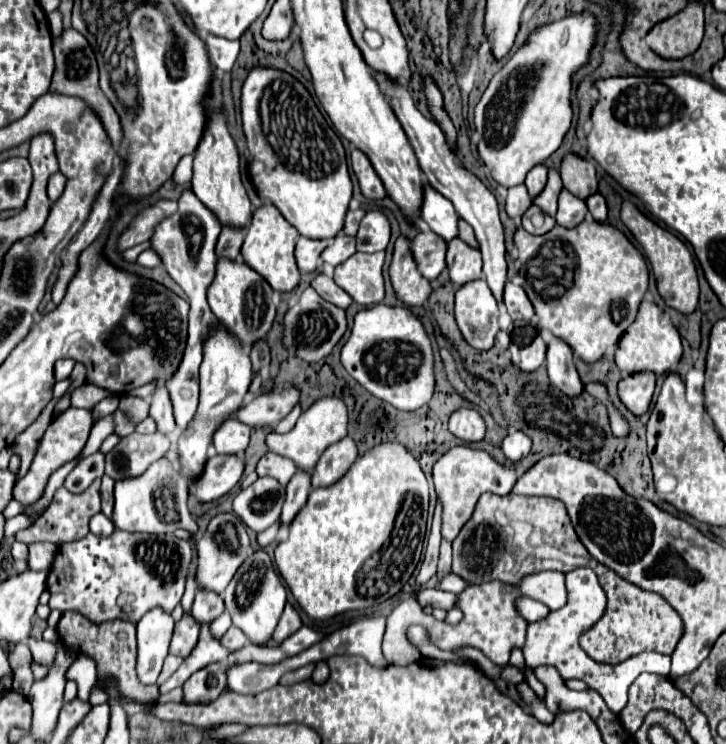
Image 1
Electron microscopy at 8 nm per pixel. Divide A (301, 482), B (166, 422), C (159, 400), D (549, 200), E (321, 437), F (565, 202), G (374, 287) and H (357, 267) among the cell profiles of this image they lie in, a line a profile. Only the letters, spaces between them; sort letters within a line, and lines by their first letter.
A
B C
D
E
F
G H

